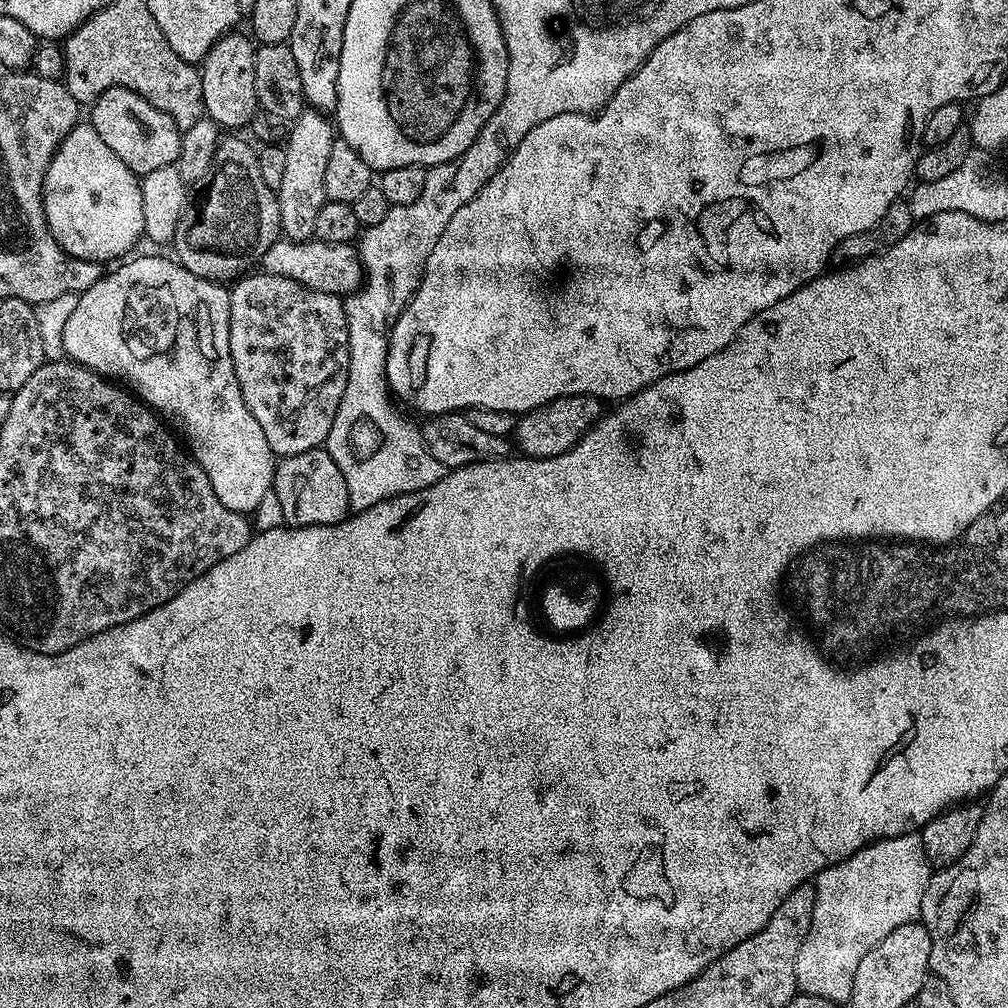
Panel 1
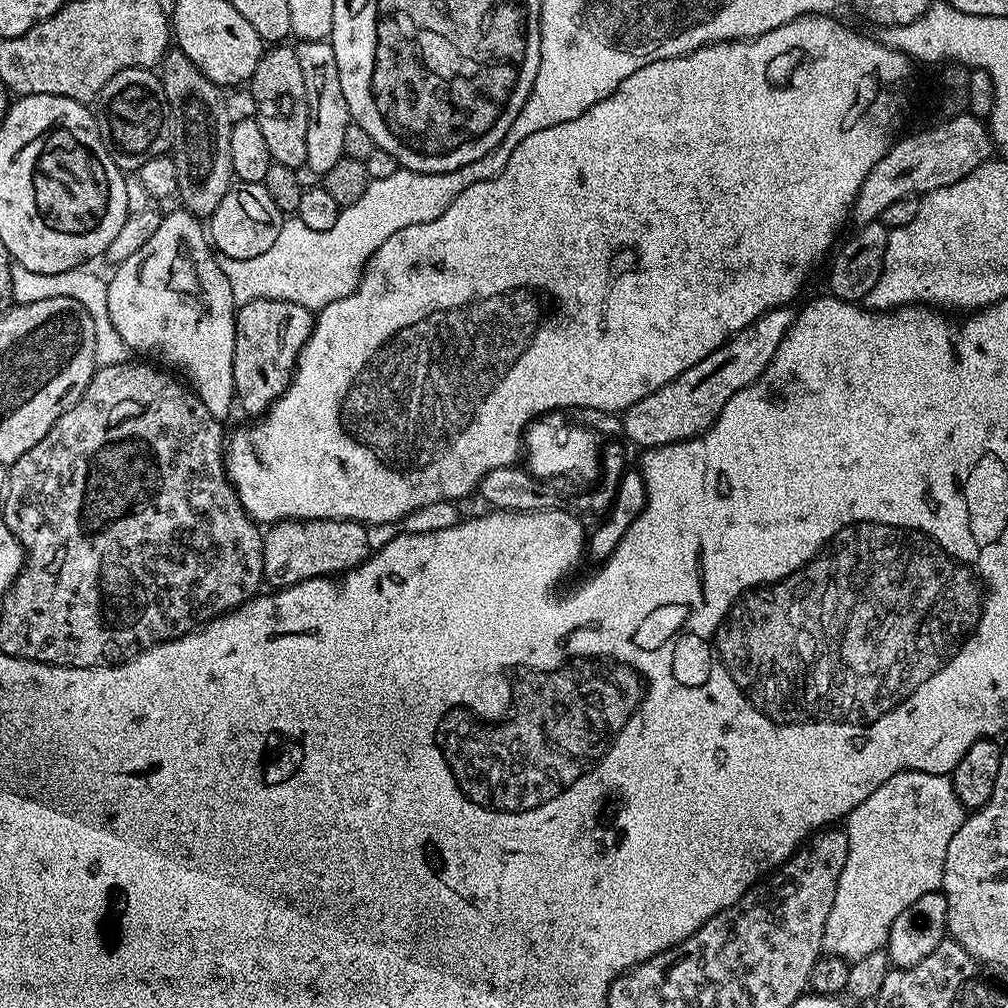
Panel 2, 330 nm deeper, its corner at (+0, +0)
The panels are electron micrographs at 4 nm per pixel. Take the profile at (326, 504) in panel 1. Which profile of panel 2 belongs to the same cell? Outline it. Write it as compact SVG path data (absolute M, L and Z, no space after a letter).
M314 520L311 522L281 522L263 533L264 578L272 590L289 588L319 576L334 576L356 568L370 555L369 529L356 520Z

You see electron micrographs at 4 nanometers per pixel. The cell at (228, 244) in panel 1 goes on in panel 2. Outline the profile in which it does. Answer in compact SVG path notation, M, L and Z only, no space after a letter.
M179 50L165 54L158 75L172 115L170 155L178 169L178 200L197 218L210 218L218 210L218 202L226 198L226 190L234 183L230 166L230 130L234 116L228 113L221 85L210 82L190 58Z

